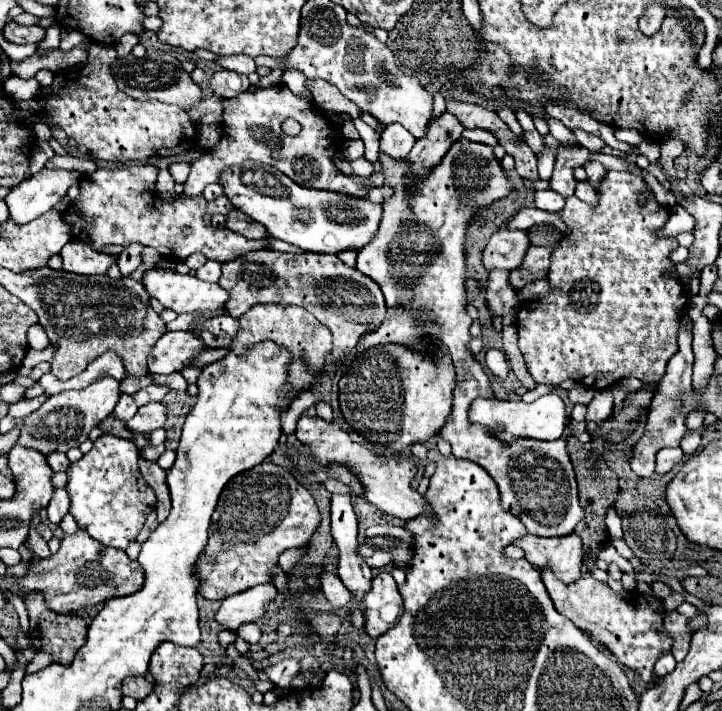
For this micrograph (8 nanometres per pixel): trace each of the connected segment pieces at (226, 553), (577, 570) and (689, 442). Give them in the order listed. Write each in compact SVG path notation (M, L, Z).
M260 463L236 475L218 499L210 525L210 541L194 567L200 581L198 593L214 601L260 583L270 583L270 569L278 561L278 555L284 549L306 545L318 527L318 517L320 513L310 491L298 485L280 465Z
M576 533L566 537L538 537L528 535L514 545L526 551L526 559L536 567L548 567L558 579L564 583L572 583L582 577L582 561L584 561L584 547L582 539Z
M686 435L686 437L682 439L680 447L682 447L682 451L684 451L686 455L692 455L692 453L700 447L700 435Z

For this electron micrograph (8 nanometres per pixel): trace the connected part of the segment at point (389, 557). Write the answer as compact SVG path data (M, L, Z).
M372 525L366 539L358 545L358 555L374 569L408 565L412 559L412 535L404 527Z

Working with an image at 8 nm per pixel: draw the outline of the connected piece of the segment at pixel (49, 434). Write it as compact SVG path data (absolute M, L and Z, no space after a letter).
M100 377L96 383L88 385L82 391L62 391L58 395L52 395L38 411L24 419L16 445L30 447L42 455L50 455L54 451L66 453L72 447L80 447L88 439L88 433L114 411L118 397L120 387L112 377Z

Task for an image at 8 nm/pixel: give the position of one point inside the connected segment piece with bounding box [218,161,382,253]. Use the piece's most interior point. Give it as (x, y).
(320, 221)

